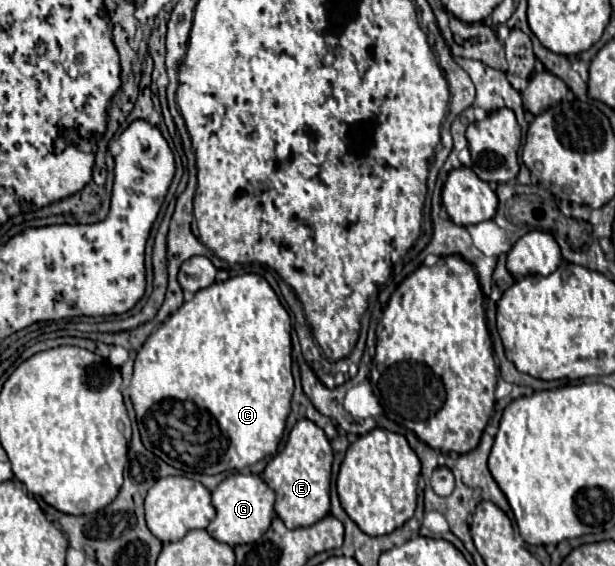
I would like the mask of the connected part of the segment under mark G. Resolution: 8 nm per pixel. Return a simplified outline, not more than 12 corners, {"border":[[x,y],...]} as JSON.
{"border":[[257,474],[213,490],[207,532],[229,546],[257,542],[275,518],[275,492]]}

